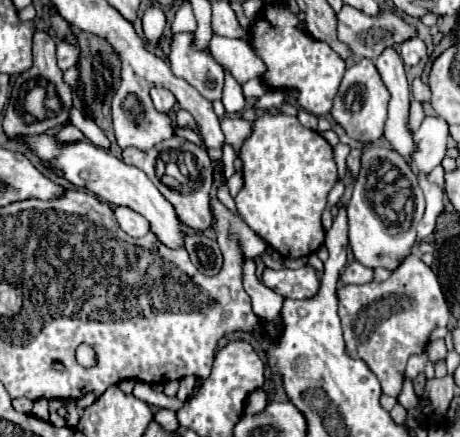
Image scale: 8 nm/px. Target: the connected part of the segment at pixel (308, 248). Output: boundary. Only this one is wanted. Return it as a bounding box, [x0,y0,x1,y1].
[234,116,336,258]

